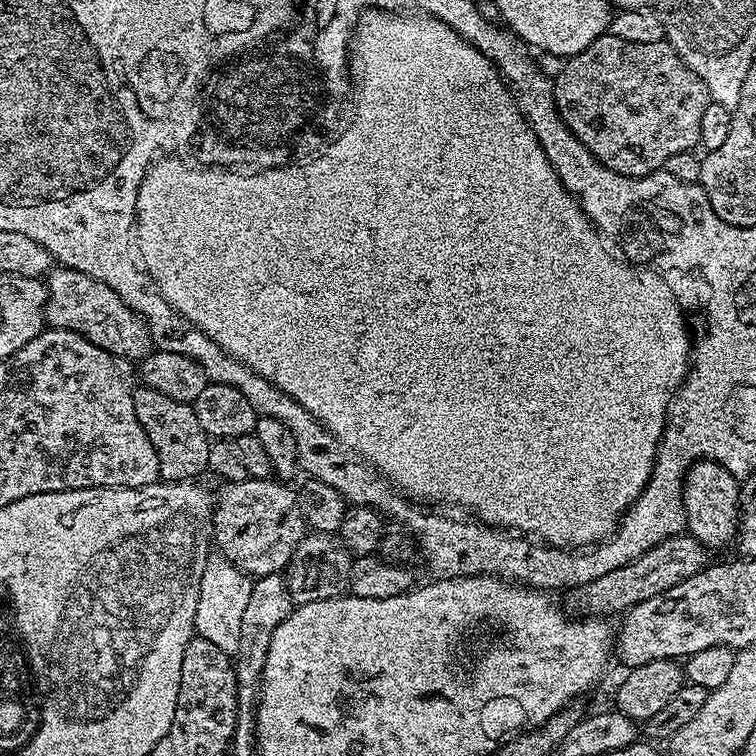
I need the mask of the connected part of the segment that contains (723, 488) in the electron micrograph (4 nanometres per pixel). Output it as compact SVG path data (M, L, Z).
M696 460L684 475L684 509L688 523L687 535L715 550L737 539L742 519L740 507L741 481L726 466L713 460Z

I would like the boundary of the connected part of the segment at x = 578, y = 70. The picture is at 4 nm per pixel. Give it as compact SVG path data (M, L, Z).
M605 34L599 36L594 42L590 42L590 46L586 46L586 50L567 57L561 64L564 65L561 66L560 73L555 73L552 85L558 112L562 114L568 129L592 151L594 158L598 158L598 162L606 165L610 170L614 170L623 176L648 176L651 172L663 169L667 165L668 160L674 158L674 154L692 152L700 144L702 113L706 111L706 106L710 102L708 87L706 82L702 82L702 78L694 70L690 70L690 66L686 66L686 62L682 62L680 55L672 49L671 44L667 40L663 39L658 42L626 42L626 38Z

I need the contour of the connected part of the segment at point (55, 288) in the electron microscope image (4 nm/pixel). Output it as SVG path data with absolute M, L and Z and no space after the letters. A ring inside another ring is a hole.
M56 266L46 277L46 287L48 301L44 319L47 327L77 332L94 342L94 346L133 362L144 360L154 351L150 330L140 313L126 306L106 282L98 282L98 278L90 278L90 274L82 274L73 268Z

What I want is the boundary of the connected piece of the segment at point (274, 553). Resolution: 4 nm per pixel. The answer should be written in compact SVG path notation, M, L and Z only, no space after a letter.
M249 478L233 484L225 483L223 487L224 489L215 497L212 509L212 536L215 547L216 544L220 547L217 548L219 555L234 562L234 566L238 566L238 570L242 570L247 576L253 578L283 573L284 569L288 567L298 542L302 542L302 538L306 534L304 513L300 510L297 493L293 489L291 492L287 483L275 478L267 480Z

